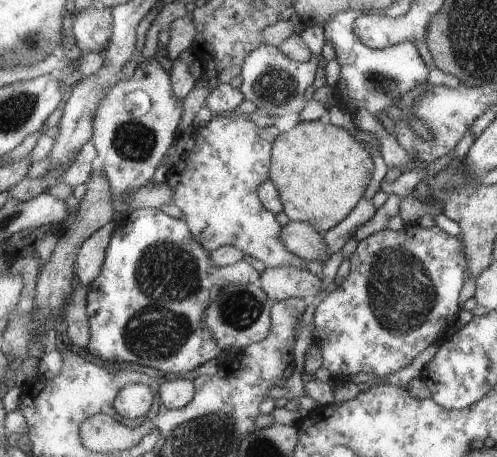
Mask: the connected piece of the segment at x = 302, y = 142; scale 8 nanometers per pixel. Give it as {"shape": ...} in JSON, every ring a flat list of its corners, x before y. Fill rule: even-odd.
{"shape":[[301,121,290,131,280,133,275,141,272,156,270,179,279,190,284,213,291,221,313,224,323,234,341,224,357,208,375,172,373,156,367,149,345,128,326,121]]}

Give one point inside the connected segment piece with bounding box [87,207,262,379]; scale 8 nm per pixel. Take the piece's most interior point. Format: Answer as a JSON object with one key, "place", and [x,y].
{"place":[148,305]}

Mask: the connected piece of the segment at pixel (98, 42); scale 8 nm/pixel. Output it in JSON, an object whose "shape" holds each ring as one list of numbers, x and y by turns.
{"shape":[[90,6,82,10,73,23,78,54,85,55,92,51,99,54,105,50,111,44,114,24,112,8]]}

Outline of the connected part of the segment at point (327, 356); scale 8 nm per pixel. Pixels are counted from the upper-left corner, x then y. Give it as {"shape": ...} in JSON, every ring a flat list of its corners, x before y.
{"shape":[[406,224,401,230,385,229,376,232,359,242,356,251,349,257,351,266,348,277,334,291,324,298,318,304,314,313,314,333,315,343,320,348,322,358,322,367,329,371,331,377,338,380,339,384,346,384,353,381,358,374,375,374,377,376,389,376,393,372,399,372,405,366,409,366,413,359,420,353,434,346,440,339,444,340,450,333,451,329,459,322,459,314,461,314,461,290,467,282,467,260,465,260,465,246,458,236,444,233,437,226,429,230,421,230,419,224]]}

